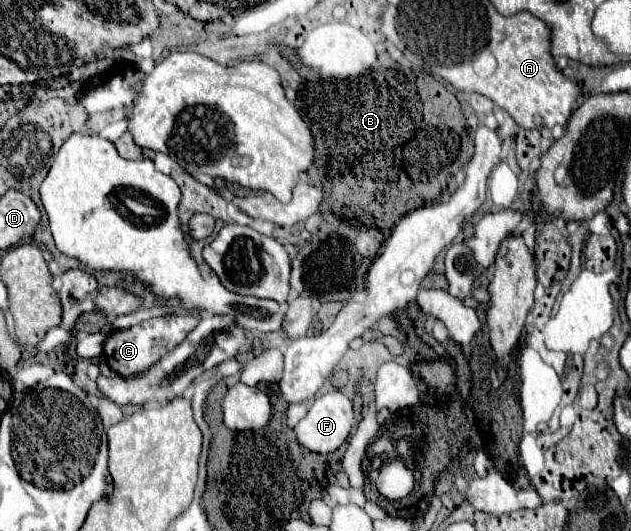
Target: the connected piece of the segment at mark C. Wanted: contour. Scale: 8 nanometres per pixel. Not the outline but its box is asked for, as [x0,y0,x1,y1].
[103,314,197,376]

